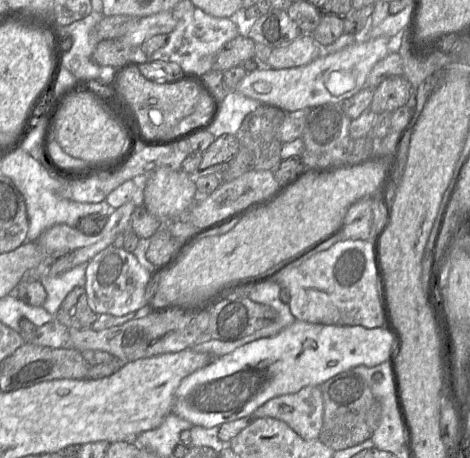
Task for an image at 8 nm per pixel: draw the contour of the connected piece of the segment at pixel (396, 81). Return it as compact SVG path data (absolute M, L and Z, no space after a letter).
M403 76L386 78L373 90L369 109L375 114L393 112L406 105L413 87Z

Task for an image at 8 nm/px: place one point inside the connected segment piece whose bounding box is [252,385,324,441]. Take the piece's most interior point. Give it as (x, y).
(302, 411)

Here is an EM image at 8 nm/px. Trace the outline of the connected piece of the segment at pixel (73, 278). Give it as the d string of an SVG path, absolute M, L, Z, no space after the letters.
M87 263L77 265L57 276L39 279L44 287L47 297L43 308L54 316L62 301L75 287L84 287Z

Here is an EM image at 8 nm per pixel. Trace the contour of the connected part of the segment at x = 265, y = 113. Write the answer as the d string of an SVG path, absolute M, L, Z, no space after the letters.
M260 104L242 121L236 137L241 147L253 153L253 169L274 171L282 161L279 129L286 115L278 107Z

